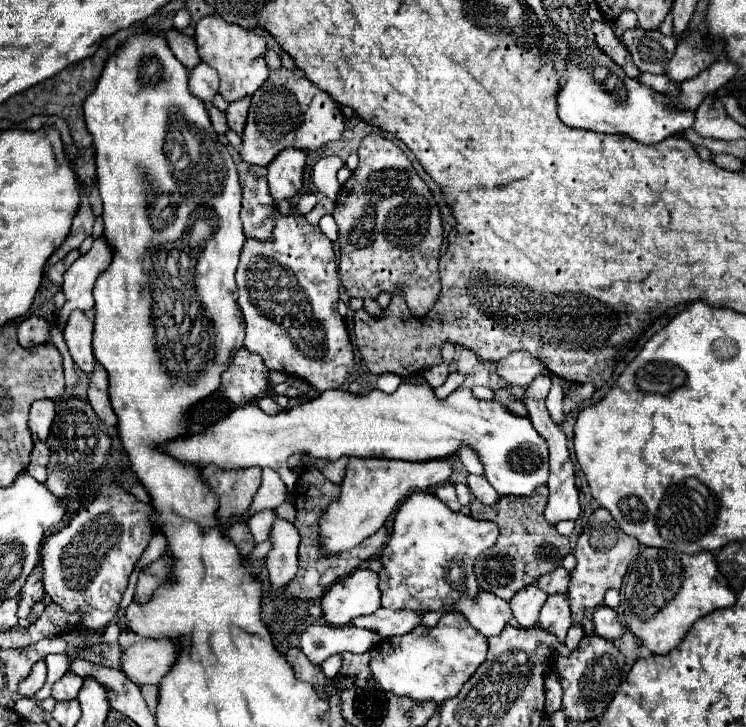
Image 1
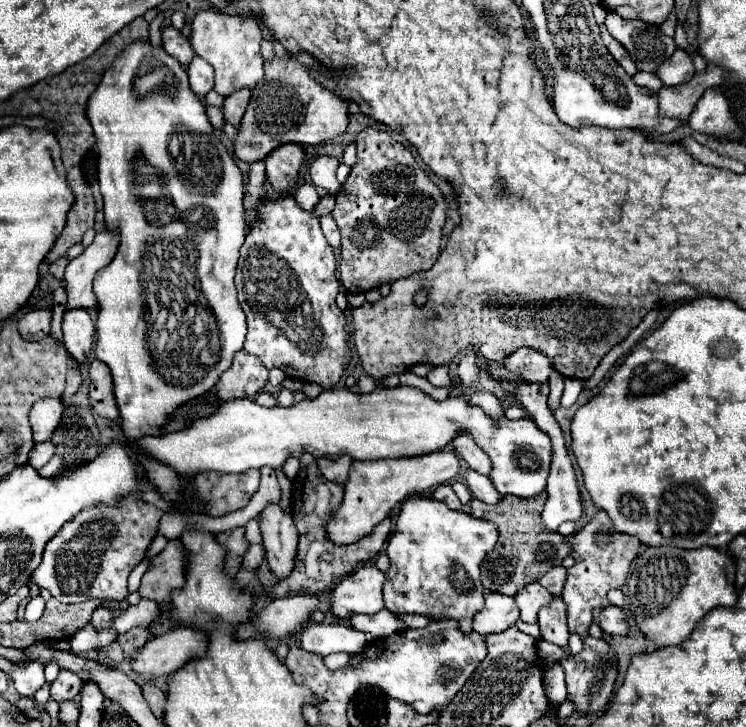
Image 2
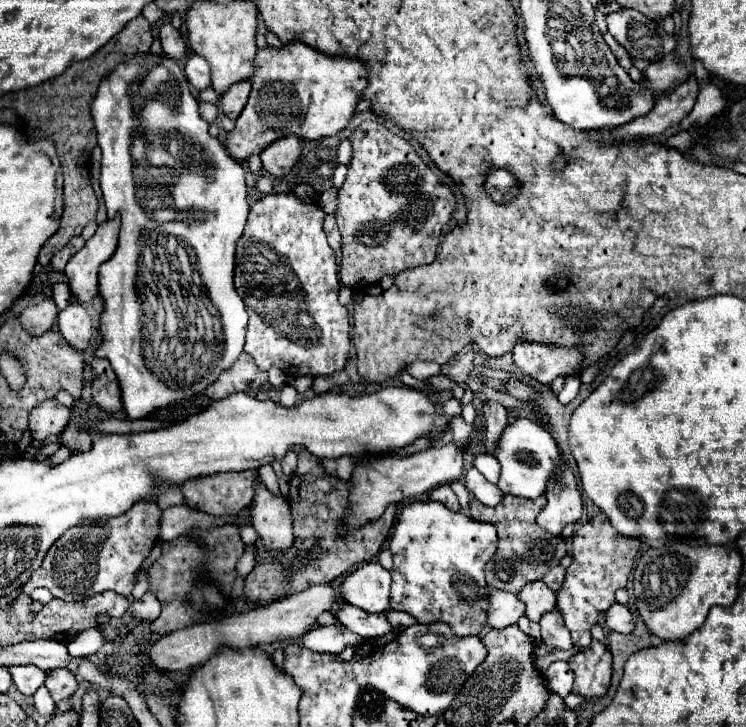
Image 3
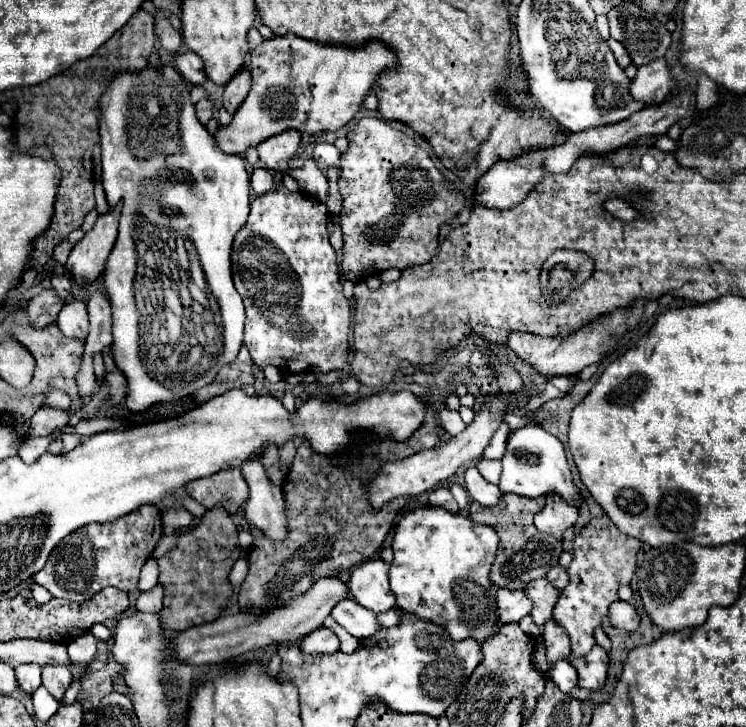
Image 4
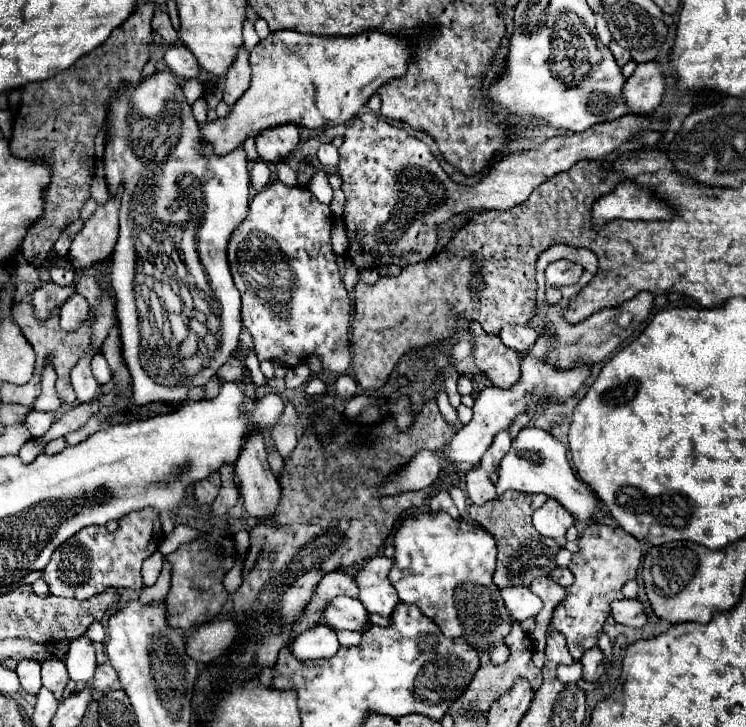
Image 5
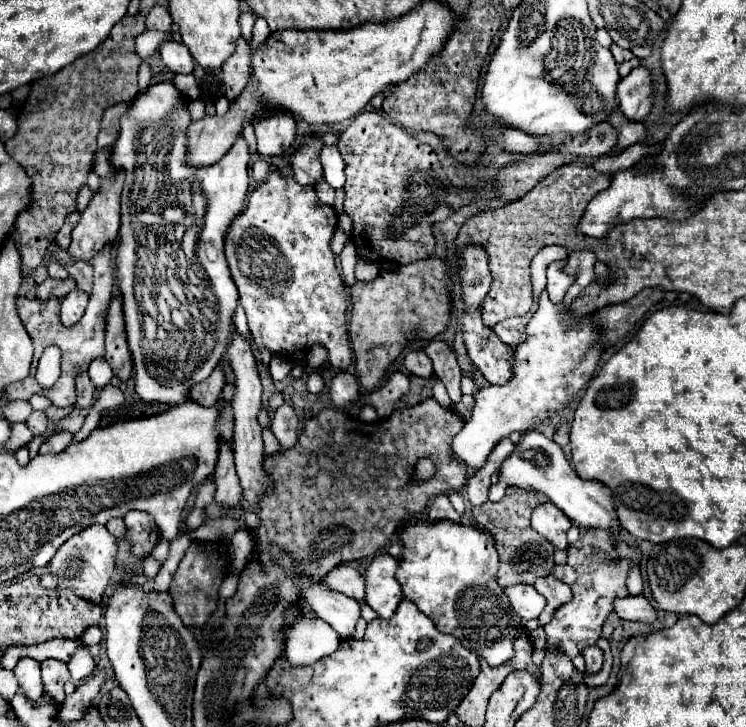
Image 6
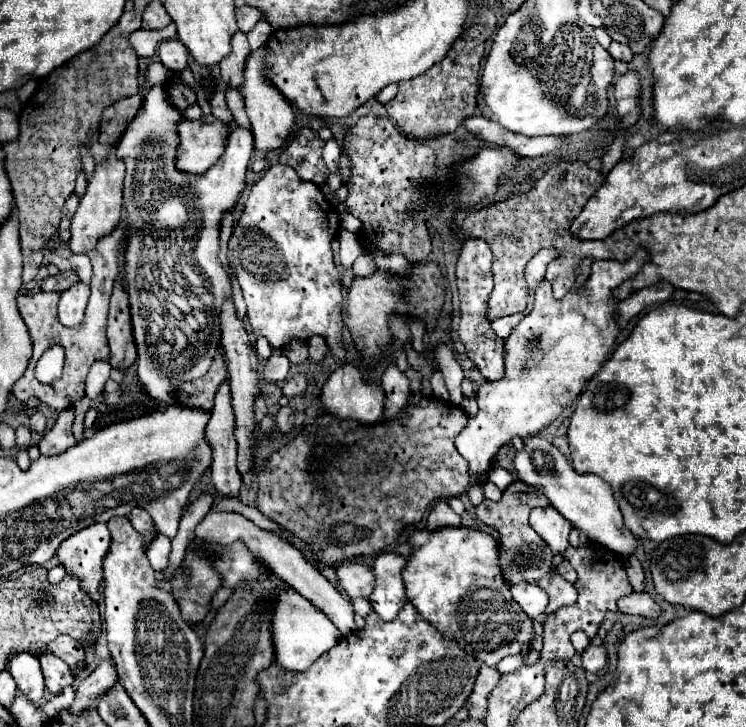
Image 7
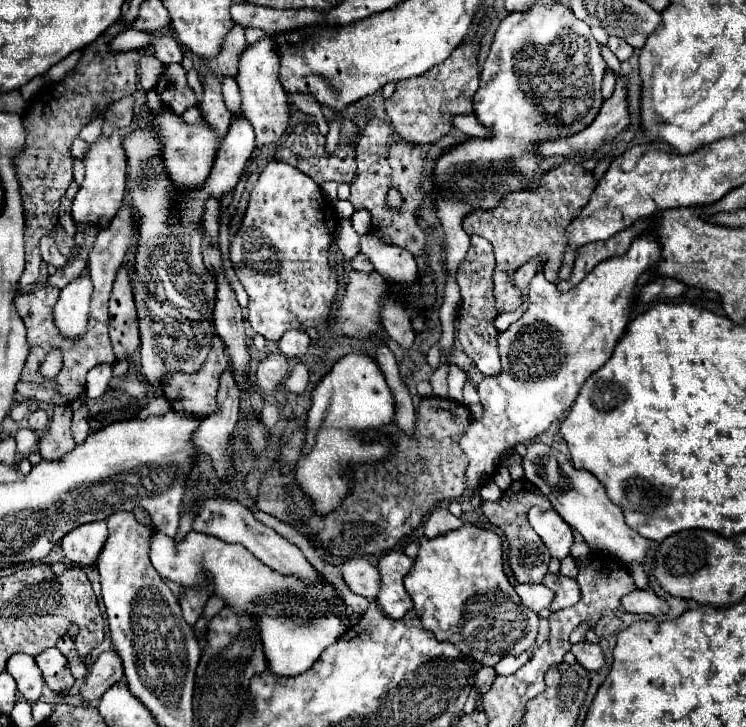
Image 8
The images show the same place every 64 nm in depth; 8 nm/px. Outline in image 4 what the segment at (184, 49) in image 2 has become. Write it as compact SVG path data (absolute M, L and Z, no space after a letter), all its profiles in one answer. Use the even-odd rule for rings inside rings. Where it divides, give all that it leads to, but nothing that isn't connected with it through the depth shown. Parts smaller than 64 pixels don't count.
M156 18L154 22L154 30L160 38L160 44L168 50L168 52L178 52L180 46L182 46L182 36L178 30L172 28L172 24L168 22L168 18Z

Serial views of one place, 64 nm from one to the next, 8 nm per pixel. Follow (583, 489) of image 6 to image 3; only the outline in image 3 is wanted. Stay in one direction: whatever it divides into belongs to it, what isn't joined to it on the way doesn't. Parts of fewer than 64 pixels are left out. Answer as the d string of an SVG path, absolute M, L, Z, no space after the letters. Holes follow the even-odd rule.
M518 418L514 424L508 424L504 430L498 448L494 452L502 466L502 474L498 480L498 488L504 494L514 494L522 498L538 498L544 494L548 480L556 474L556 470L564 464L562 462L562 452L556 444L556 440L546 432L544 426L538 422L532 422L528 418Z

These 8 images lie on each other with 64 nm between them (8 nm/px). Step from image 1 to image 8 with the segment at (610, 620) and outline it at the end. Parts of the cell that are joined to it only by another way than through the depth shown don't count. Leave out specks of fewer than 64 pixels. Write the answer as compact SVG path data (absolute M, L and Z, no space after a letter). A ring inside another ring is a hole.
M634 590L622 598L622 606L626 612L636 612L636 614L652 614L652 616L662 616L670 610L668 602L662 600L656 592L652 590Z

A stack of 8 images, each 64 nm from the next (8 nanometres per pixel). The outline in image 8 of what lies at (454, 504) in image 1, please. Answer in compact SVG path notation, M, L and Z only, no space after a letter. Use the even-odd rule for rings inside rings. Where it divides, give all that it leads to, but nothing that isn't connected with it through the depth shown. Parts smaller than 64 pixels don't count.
M436 508L430 514L428 522L424 524L424 536L426 538L436 538L436 536L442 536L442 534L446 534L450 530L460 528L460 526L462 526L462 520L460 518L452 516L446 508Z

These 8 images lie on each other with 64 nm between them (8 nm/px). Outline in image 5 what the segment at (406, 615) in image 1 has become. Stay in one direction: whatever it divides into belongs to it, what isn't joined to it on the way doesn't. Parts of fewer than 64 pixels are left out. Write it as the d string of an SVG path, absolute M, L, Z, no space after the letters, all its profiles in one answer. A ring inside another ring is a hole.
M340 596L324 606L324 622L334 630L366 630L368 612L356 598Z

